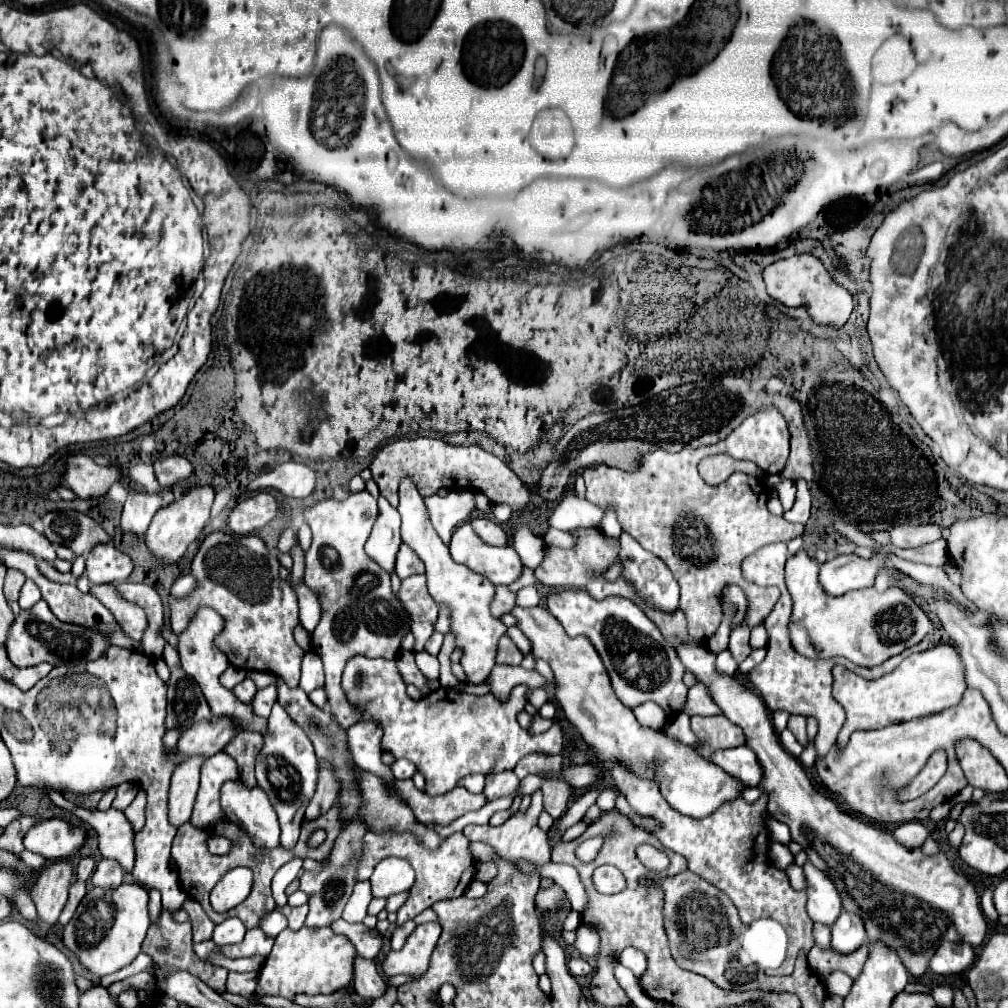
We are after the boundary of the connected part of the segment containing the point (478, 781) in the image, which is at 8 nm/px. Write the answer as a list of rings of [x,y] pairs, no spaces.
[[[467,775],[465,779],[457,781],[459,787],[465,787],[465,789],[469,789],[473,793],[481,793],[483,791],[483,783],[485,783],[483,775]]]

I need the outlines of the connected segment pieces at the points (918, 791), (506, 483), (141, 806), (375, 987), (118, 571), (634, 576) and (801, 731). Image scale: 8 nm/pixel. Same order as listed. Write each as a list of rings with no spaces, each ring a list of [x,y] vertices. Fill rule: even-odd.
[[[937,750],[931,759],[927,761],[923,771],[913,779],[913,783],[909,787],[905,787],[901,791],[901,801],[909,801],[909,799],[915,799],[919,795],[923,795],[925,791],[929,791],[947,770],[947,755],[943,750]]]
[[[433,437],[417,439],[397,439],[377,451],[375,459],[369,465],[375,483],[379,485],[381,495],[395,507],[397,505],[397,487],[401,477],[409,477],[423,497],[437,493],[441,487],[459,487],[483,491],[493,503],[507,503],[515,513],[521,513],[527,507],[527,489],[521,479],[513,479],[513,471],[495,455],[483,451],[479,445],[449,445]]]
[[[139,793],[123,813],[133,827],[133,833],[139,833],[141,827],[145,825],[145,793]]]
[[[355,957],[353,963],[353,979],[351,979],[353,991],[359,993],[361,997],[367,999],[377,999],[385,993],[385,979],[379,975],[375,961],[371,959],[363,959],[363,957]]]
[[[97,545],[93,553],[87,553],[87,577],[91,583],[121,583],[133,571],[129,555],[115,549],[115,545]]]
[[[621,533],[619,537],[619,543],[621,543],[621,549],[619,549],[619,557],[617,557],[617,563],[613,563],[607,571],[607,577],[609,581],[615,581],[615,579],[625,579],[629,585],[635,587],[637,595],[641,601],[653,605],[655,609],[659,609],[661,613],[673,613],[679,609],[679,585],[675,581],[675,577],[671,575],[669,567],[653,553],[645,551],[633,537],[629,537],[627,533]]]
[[[791,715],[787,729],[797,737],[797,741],[807,747],[807,733],[805,733],[805,717],[803,715]]]

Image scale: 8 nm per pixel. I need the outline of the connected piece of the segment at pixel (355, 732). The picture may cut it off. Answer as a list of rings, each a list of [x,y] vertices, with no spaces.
[[[359,721],[349,731],[349,747],[357,765],[377,777],[381,777],[387,785],[395,785],[395,777],[391,767],[381,761],[381,737],[383,731],[373,721]]]

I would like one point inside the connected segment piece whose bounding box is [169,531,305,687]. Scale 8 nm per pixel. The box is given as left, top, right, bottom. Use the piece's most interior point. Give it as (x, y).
(237, 575)

